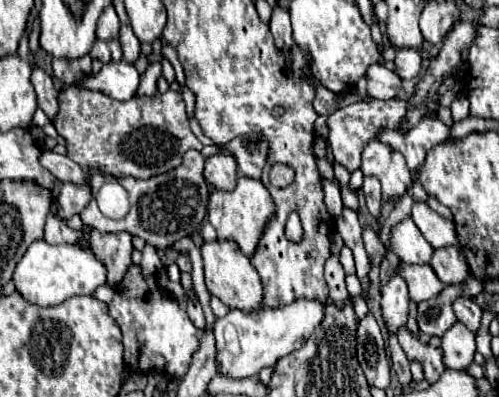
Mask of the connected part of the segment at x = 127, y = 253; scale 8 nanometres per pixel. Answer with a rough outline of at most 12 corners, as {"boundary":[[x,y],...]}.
{"boundary":[[91,231],[89,245],[115,287],[131,265],[133,235]]}

